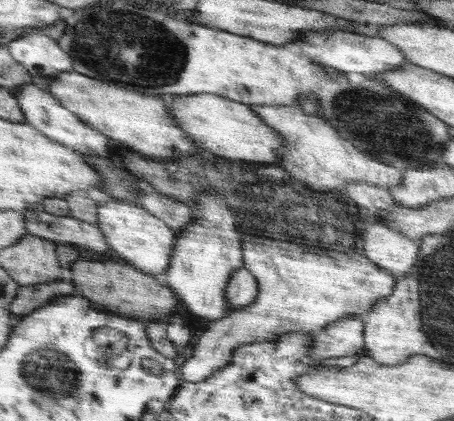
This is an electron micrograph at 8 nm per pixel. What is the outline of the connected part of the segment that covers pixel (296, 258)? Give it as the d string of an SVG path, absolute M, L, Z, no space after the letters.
M248 235L241 240L242 266L248 270L258 281L258 294L250 306L242 306L228 312L224 318L209 323L209 327L199 337L198 343L193 348L190 358L183 362L183 382L198 382L212 376L218 369L224 368L232 360L235 348L244 344L274 341L280 335L304 330L314 334L315 331L326 325L342 320L346 316L365 315L378 300L390 296L397 284L397 279L383 268L376 266L361 252L356 254L338 254L337 251L316 252L282 240L270 240Z

